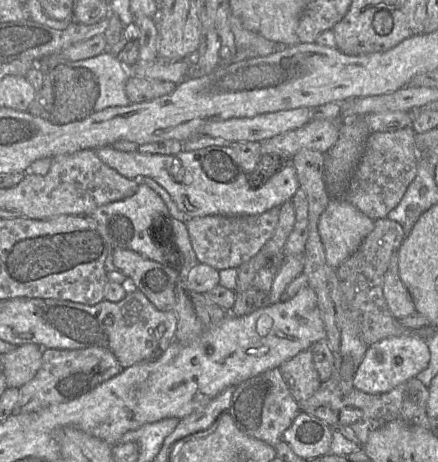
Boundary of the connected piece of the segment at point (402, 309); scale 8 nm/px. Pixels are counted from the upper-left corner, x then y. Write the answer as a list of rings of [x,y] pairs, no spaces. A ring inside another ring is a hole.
[[[398,251],[392,254],[385,273],[383,295],[389,311],[397,320],[416,313],[412,297],[399,276]]]

